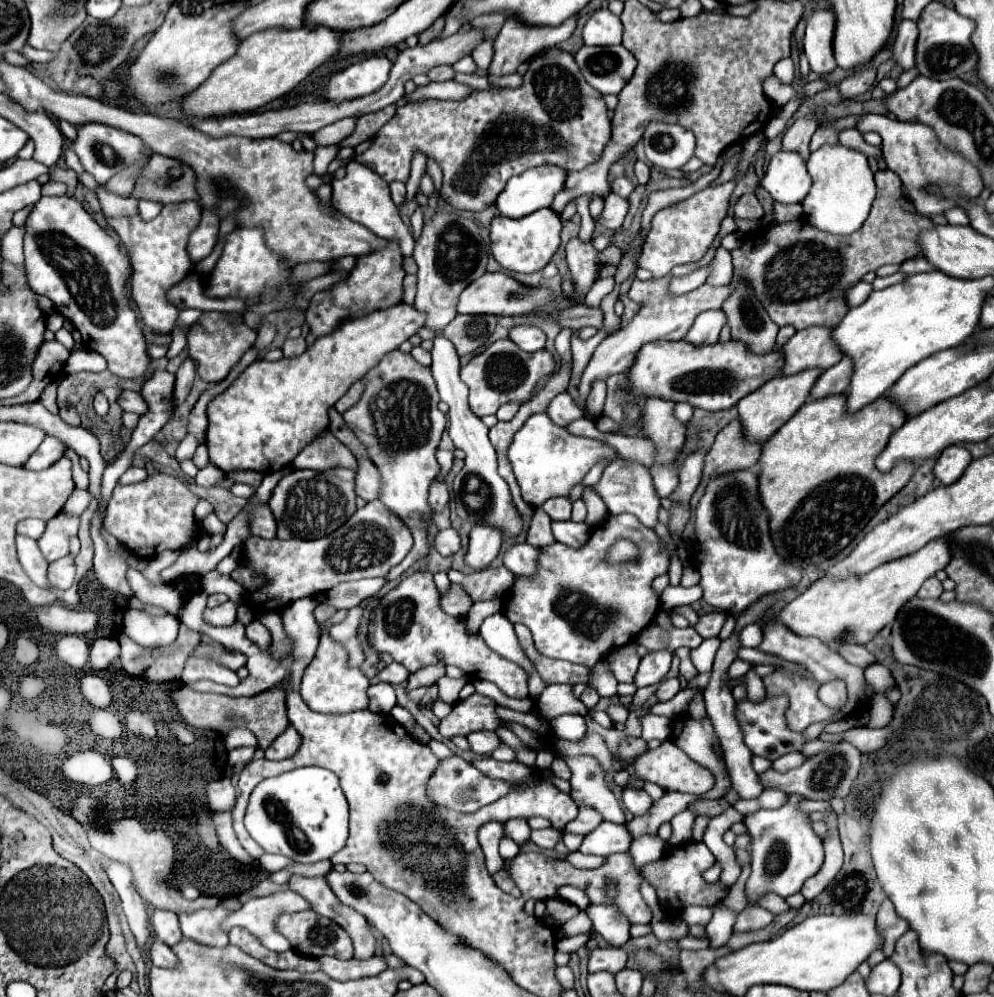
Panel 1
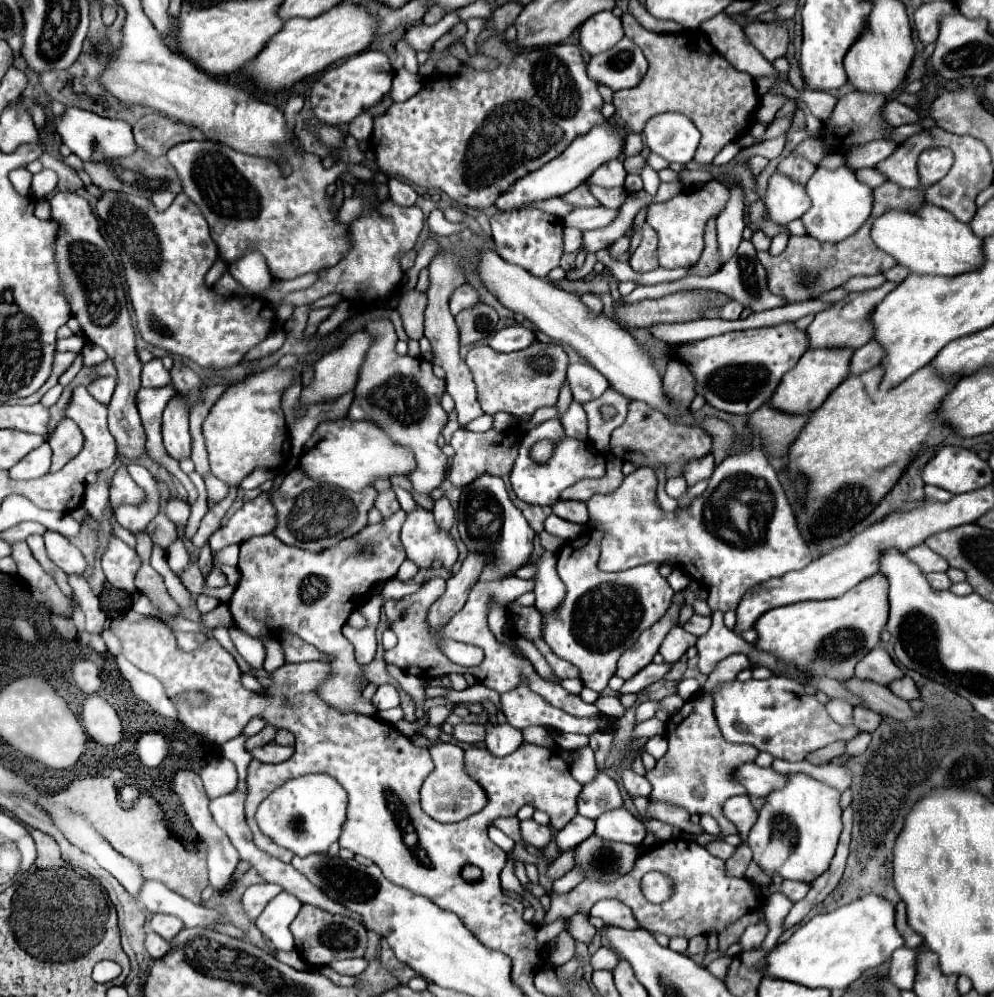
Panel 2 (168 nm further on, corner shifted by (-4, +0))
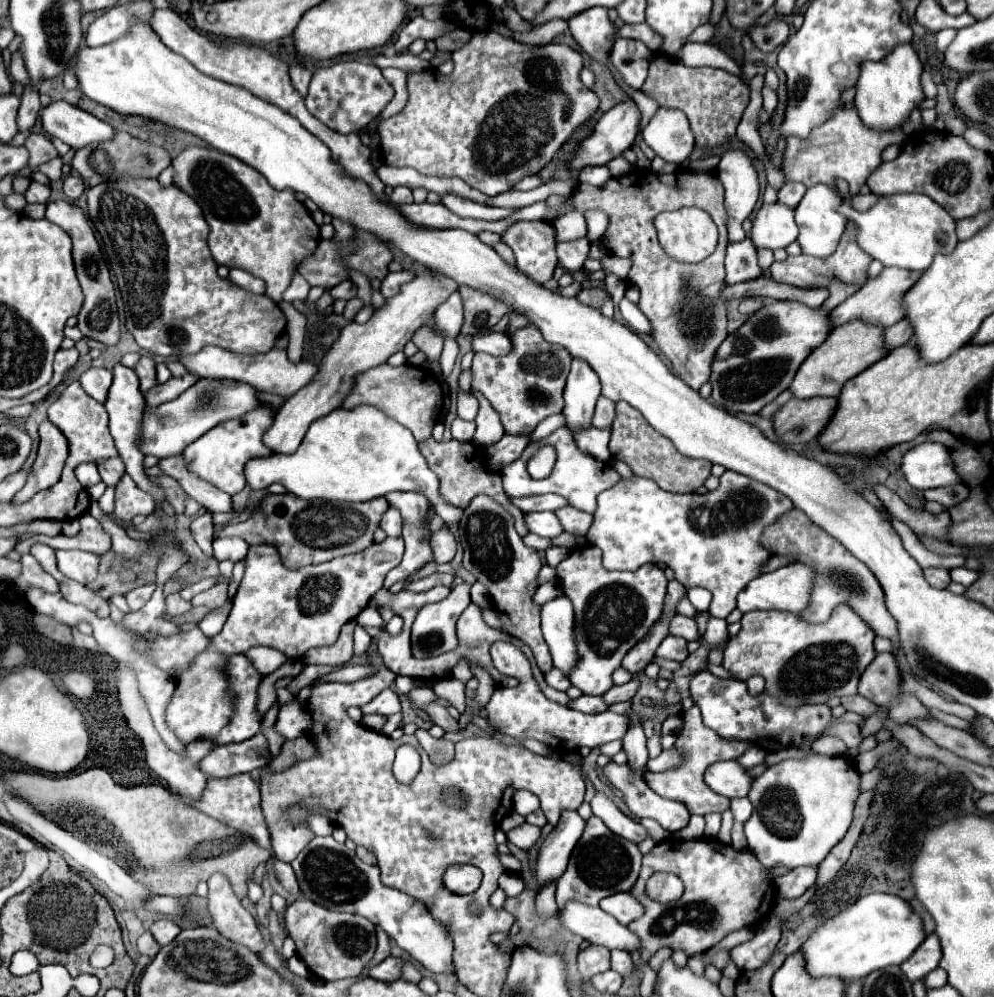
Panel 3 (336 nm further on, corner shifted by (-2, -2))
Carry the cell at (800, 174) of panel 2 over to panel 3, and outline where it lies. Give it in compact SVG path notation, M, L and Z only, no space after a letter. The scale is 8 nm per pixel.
M783 183L781 191L779 191L779 203L795 209L799 205L799 201L803 199L805 191L807 189L801 183Z

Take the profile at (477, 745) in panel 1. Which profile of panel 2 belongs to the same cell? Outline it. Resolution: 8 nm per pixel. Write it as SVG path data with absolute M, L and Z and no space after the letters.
M459 723L455 725L455 739L461 743L477 745L485 741L485 725L479 723Z

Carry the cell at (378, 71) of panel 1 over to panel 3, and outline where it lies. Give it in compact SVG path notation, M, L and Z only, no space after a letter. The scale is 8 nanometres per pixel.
M347 61L319 67L313 73L305 105L329 129L337 133L359 133L387 107L391 99L393 87L387 83L381 69L369 61Z

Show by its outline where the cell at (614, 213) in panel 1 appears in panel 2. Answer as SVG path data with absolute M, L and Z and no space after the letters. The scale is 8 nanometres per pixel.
M593 207L593 209L577 209L569 213L563 221L567 227L577 227L581 231L589 229L601 229L615 221L619 215L619 209L607 209L607 207Z

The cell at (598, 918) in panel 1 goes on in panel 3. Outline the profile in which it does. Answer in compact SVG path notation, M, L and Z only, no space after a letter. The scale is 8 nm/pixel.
M615 893L615 895L609 895L599 905L601 905L603 911L611 913L623 925L629 925L631 921L639 919L645 913L645 909L639 903L639 899L633 897L631 893Z

